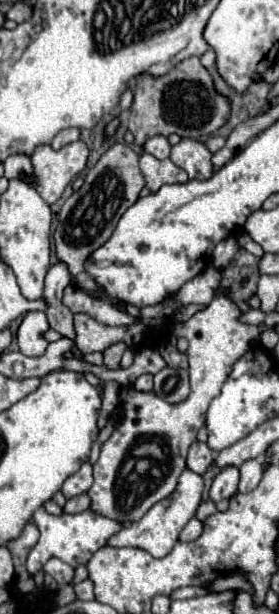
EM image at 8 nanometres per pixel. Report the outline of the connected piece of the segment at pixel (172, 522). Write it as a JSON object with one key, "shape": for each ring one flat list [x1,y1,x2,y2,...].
{"shape":[[185,469,179,477,179,483,177,483,177,489,161,499,159,503,155,503,137,523,131,523,131,525,125,525,119,533,115,533,107,545,111,547,139,547,147,553,151,553,153,557,163,557,167,555,173,545,177,543,177,537,181,533,181,529,189,523,189,519,195,515,199,503,201,503,201,495,203,495,203,479,201,475,193,473,191,469]]}

